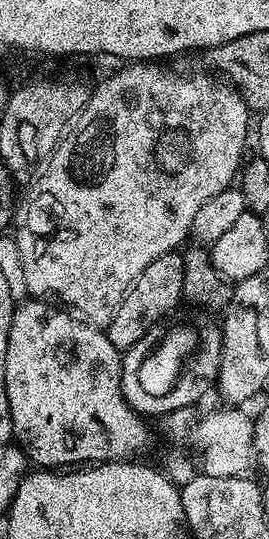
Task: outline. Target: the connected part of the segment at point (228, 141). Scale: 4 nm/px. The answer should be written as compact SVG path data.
M130 62L119 67L122 69L112 73L107 80L100 81L98 85L95 83L88 102L80 110L80 114L74 117L66 135L46 161L40 175L29 185L30 193L23 204L21 201L16 212L16 239L20 246L20 258L24 261L27 293L34 298L55 296L56 299L71 304L66 306L73 309L81 319L95 326L105 326L112 322L116 310L120 310L120 302L126 297L127 290L134 285L136 278L140 278L140 274L144 274L144 266L148 266L148 262L156 262L156 258L181 249L187 243L185 240L190 236L192 218L196 218L200 206L204 206L208 198L220 194L220 190L231 187L244 164L242 151L246 148L246 131L249 128L251 131L252 128L252 112L246 107L240 94L229 83L213 75L181 76L170 68L161 68L162 66L158 62Z

